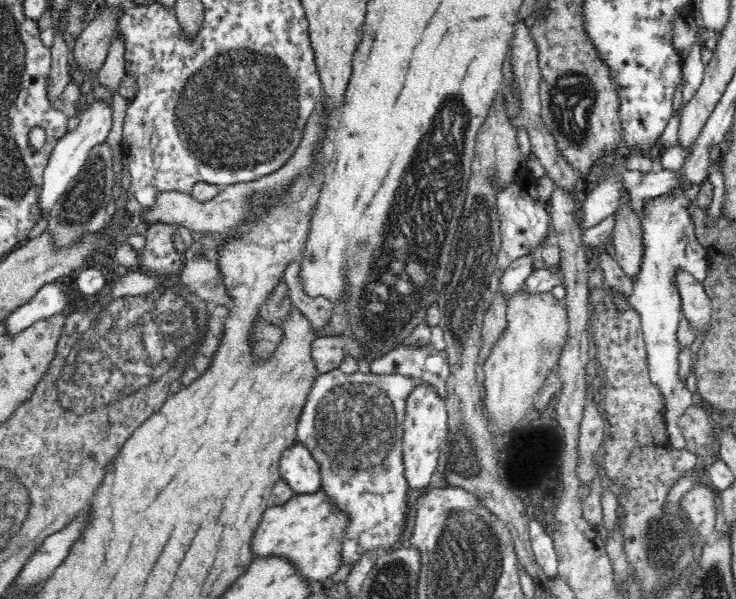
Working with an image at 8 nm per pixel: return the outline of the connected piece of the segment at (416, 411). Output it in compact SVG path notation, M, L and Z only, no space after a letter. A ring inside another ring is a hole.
M418 383L409 394L403 424L404 476L409 488L424 488L432 480L432 473L438 469L441 447L448 434L448 417L445 399L436 388L428 383Z

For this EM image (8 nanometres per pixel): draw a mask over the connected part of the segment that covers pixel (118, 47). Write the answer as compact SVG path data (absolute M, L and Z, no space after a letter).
M119 34L108 47L106 58L95 76L101 85L111 88L114 94L126 74L124 53L125 38Z

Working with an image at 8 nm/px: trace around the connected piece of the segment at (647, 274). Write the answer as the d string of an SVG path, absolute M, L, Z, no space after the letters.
M682 193L674 195L666 195L655 197L654 199L642 200L646 212L642 212L641 226L643 231L643 257L642 264L638 274L634 276L632 282L632 294L630 294L629 304L640 315L642 336L646 347L646 363L648 363L648 376L654 386L658 387L658 391L662 393L663 402L665 404L665 421L668 430L668 440L672 447L676 449L684 449L686 441L680 433L678 427L679 418L683 412L696 402L696 394L692 394L686 388L686 381L679 379L679 344L676 331L682 317L681 297L676 283L676 272L685 270L689 272L695 279L702 282L709 271L707 267L707 254L697 241L694 231L694 221L690 217L690 207L692 202L688 201Z

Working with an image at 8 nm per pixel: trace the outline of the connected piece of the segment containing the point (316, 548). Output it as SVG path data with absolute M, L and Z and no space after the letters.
M320 487L312 494L295 494L280 506L273 504L263 512L260 524L250 540L254 557L276 555L290 560L308 582L330 578L340 570L342 538L350 524L350 515L330 503L330 497Z

